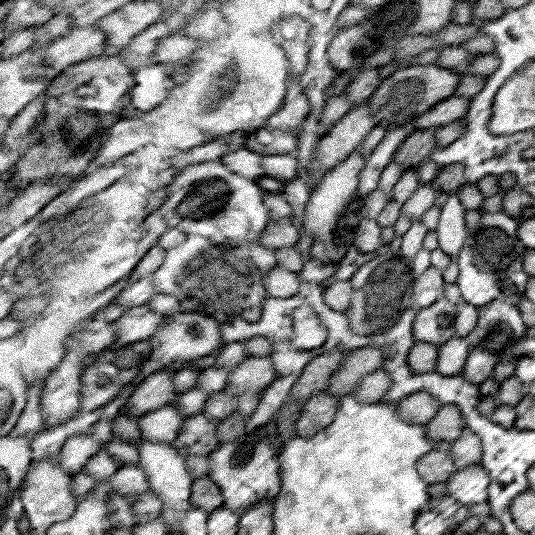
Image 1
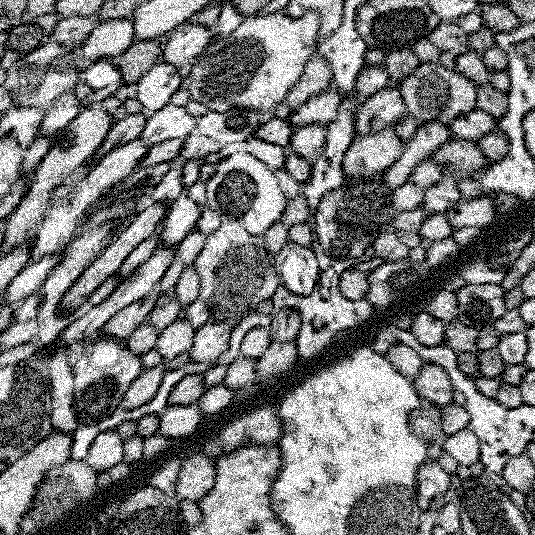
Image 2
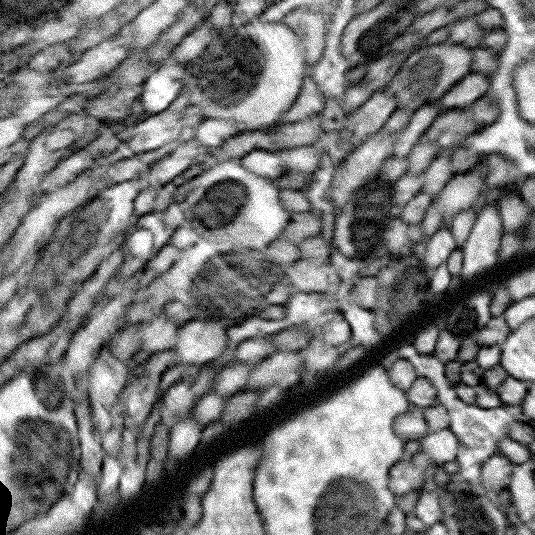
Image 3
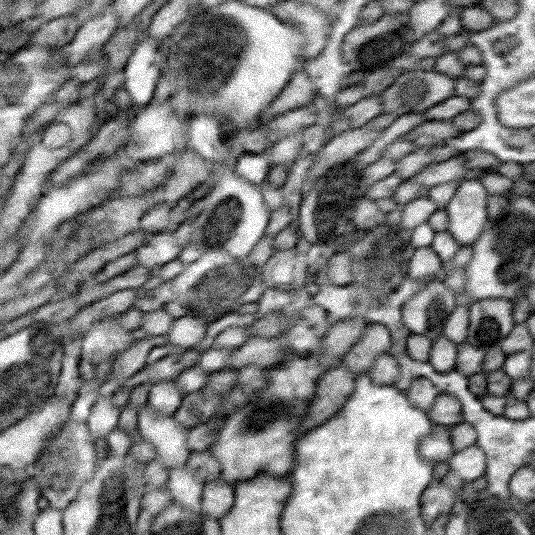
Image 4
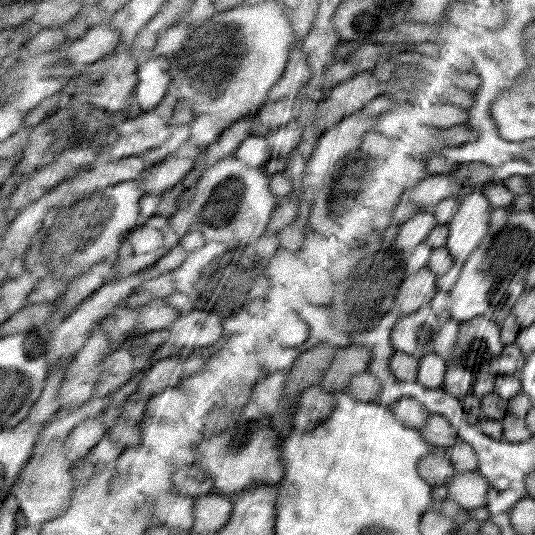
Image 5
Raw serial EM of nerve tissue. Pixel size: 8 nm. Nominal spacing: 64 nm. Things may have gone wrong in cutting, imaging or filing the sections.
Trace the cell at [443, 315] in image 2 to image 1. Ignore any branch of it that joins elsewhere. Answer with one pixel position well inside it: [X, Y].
[467, 314]

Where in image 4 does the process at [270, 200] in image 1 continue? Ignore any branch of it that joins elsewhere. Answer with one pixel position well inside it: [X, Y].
[272, 196]

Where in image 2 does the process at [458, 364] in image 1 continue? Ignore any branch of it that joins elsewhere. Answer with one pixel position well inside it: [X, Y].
[427, 330]

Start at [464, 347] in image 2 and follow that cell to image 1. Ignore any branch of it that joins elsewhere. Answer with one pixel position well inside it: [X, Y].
[478, 367]

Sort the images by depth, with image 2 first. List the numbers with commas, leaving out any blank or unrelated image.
2, 4, 3, 5, 1

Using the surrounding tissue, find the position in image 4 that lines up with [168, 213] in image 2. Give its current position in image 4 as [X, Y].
[158, 241]

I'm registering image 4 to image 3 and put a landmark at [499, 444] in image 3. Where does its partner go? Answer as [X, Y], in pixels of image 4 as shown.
[526, 456]

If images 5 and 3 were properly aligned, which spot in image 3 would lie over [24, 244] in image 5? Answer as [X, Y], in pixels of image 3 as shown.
[21, 259]

